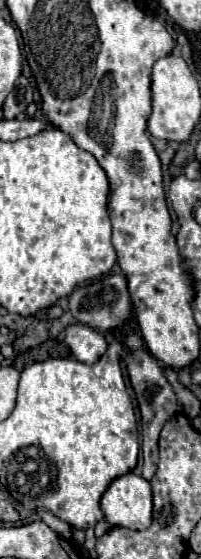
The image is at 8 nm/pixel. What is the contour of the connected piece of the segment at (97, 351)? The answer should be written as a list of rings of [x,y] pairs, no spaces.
[[[85,324],[67,326],[65,328],[65,344],[71,348],[73,356],[85,364],[97,362],[107,350],[105,336],[99,330],[85,326]]]

